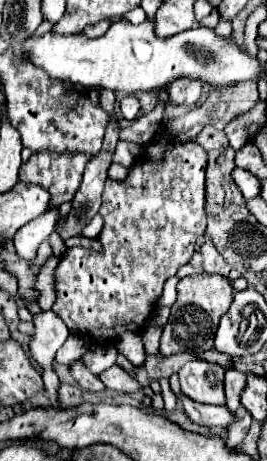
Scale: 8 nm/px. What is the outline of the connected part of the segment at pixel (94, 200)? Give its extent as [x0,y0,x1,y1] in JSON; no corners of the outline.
[58,118,118,238]

